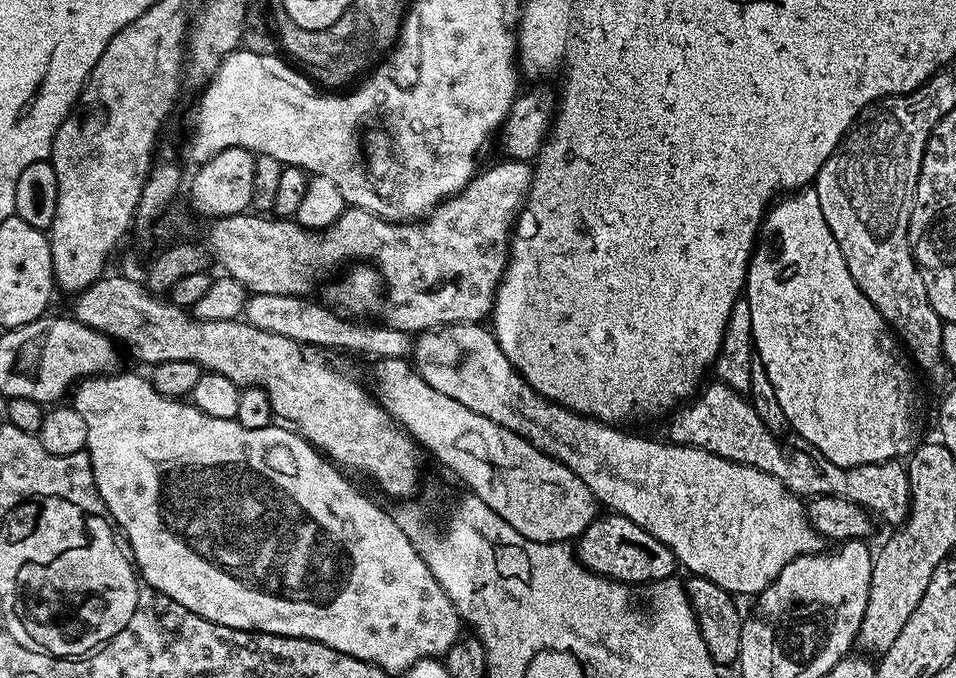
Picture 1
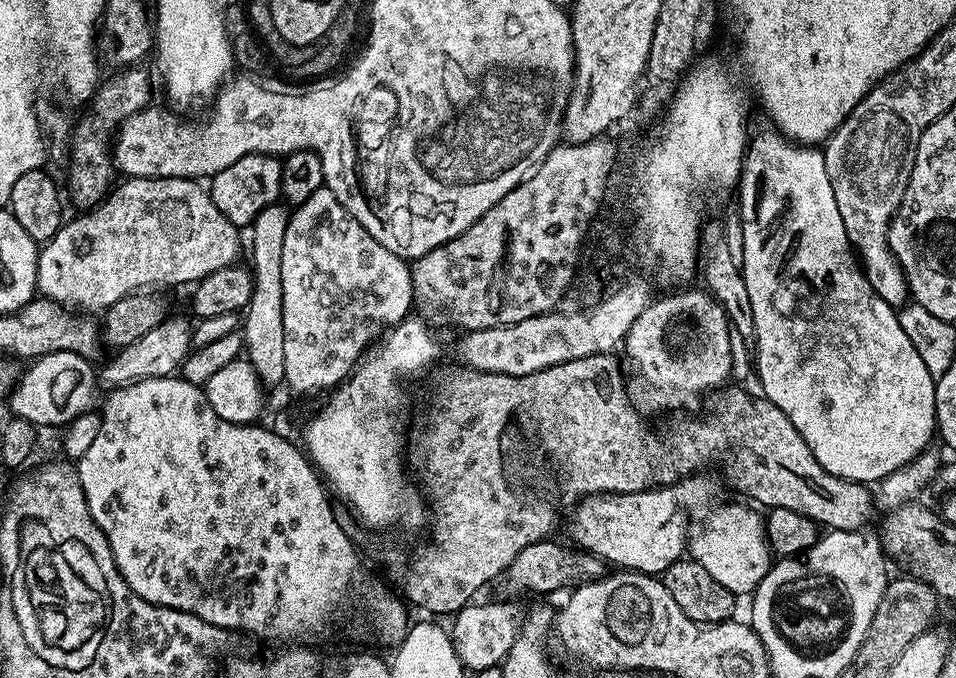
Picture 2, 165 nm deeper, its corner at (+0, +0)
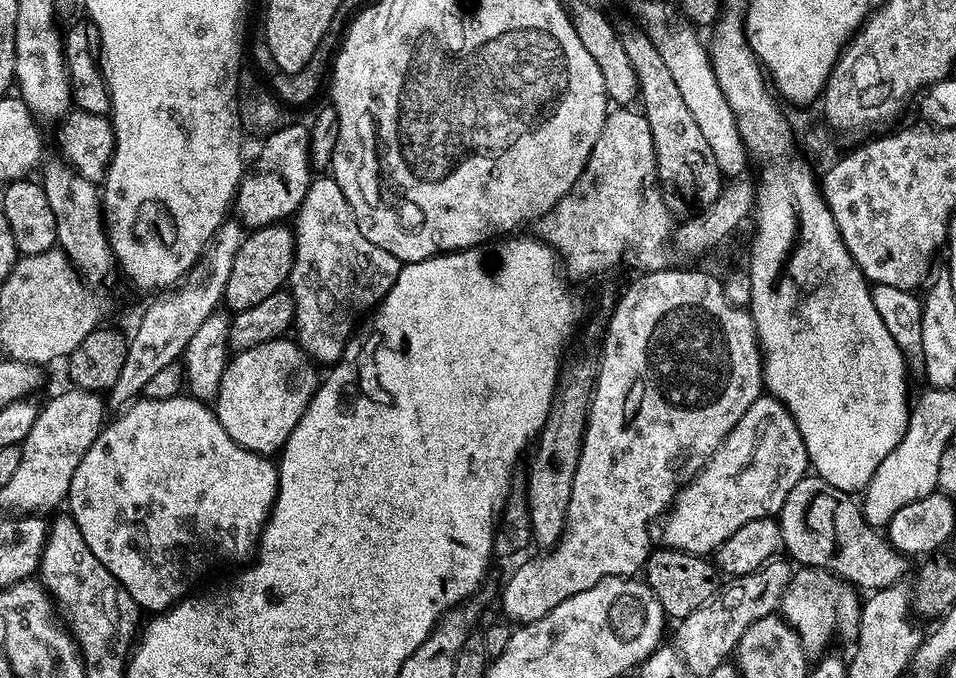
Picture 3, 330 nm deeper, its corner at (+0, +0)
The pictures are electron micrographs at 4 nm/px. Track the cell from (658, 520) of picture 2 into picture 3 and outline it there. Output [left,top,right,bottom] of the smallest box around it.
[663,394,810,557]

